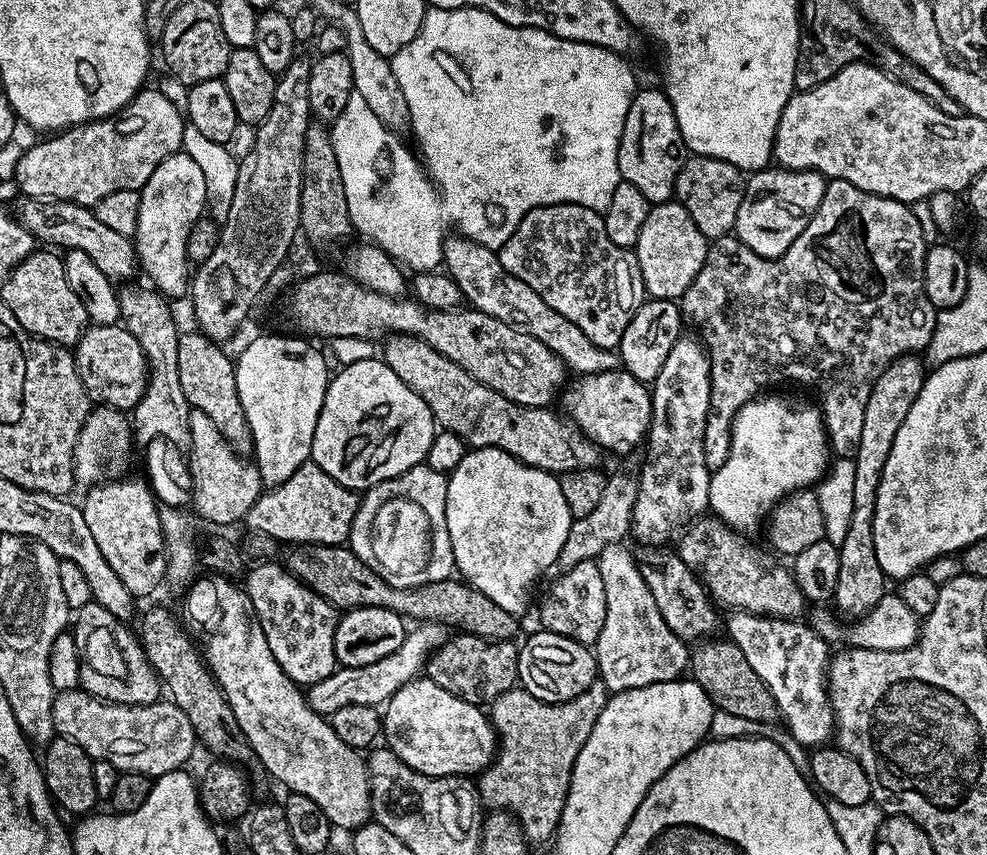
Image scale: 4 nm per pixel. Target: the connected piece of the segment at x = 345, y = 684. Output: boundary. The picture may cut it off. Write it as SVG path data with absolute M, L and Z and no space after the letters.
M420 622L416 628L405 635L402 646L394 650L394 654L386 654L386 658L378 658L378 662L370 662L370 666L337 667L330 678L322 678L322 682L307 685L306 701L320 716L331 718L334 710L342 710L342 706L370 706L376 708L387 704L390 697L406 682L417 679L425 671L428 657L444 643L446 628L442 624Z

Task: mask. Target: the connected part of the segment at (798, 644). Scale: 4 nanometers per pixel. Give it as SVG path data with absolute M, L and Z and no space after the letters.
M733 611L729 616L732 617L729 620L727 617L726 620L727 635L736 643L738 650L742 650L742 654L746 654L746 662L750 662L754 674L758 674L758 678L762 678L762 682L766 682L770 694L774 694L776 711L782 717L783 727L799 744L805 747L814 748L827 743L835 729L833 708L829 701L827 688L829 643L807 623L799 624L801 621L796 618L759 616L753 612L738 611Z

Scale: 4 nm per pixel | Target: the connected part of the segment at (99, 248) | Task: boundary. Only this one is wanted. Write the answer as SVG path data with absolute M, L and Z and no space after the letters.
M24 198L21 201L20 212L18 211L20 223L43 243L45 240L48 243L45 245L55 246L60 250L73 248L82 250L82 254L90 254L90 258L94 258L94 266L98 266L98 270L102 270L102 274L111 277L114 282L128 282L135 272L137 274L138 261L133 241L114 230L109 230L107 226L102 226L91 207L65 200Z

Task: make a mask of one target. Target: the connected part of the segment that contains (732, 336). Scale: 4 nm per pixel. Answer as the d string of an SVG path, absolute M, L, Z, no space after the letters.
M829 179L824 189L824 197L818 210L810 218L806 230L794 238L790 250L786 254L768 260L765 256L754 254L750 246L746 246L734 234L713 239L708 246L706 260L702 263L697 277L678 300L680 315L685 321L693 320L700 327L699 335L708 350L710 362L710 410L706 414L706 434L702 437L702 454L706 456L706 466L714 473L726 462L730 454L732 423L744 406L755 400L765 390L772 390L775 384L805 384L820 395L818 407L824 415L824 429L828 432L828 443L831 451L840 458L855 457L858 442L862 438L862 422L866 415L866 402L870 402L870 390L874 390L874 382L899 356L919 353L927 349L930 338L934 334L938 309L926 298L924 289L924 253L926 245L922 238L922 229L918 226L918 218L914 218L911 207L900 200L891 200L889 196L870 194L866 190L858 190L845 180Z

